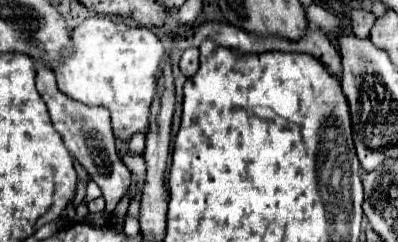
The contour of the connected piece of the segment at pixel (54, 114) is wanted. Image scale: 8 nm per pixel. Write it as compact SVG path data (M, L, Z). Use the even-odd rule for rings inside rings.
M35 61L35 69L37 69L37 91L43 97L43 101L47 103L53 127L59 131L59 135L65 141L65 147L71 151L73 157L79 159L79 163L85 167L87 173L93 175L93 181L101 187L103 197L107 201L107 213L115 211L115 205L121 201L121 197L125 195L129 183L131 183L131 173L125 167L125 163L119 159L117 151L115 151L115 135L113 135L113 127L111 127L111 115L107 109L103 107L89 107L83 105L79 101L73 101L69 97L65 97L55 81L55 73L49 71L43 63Z

